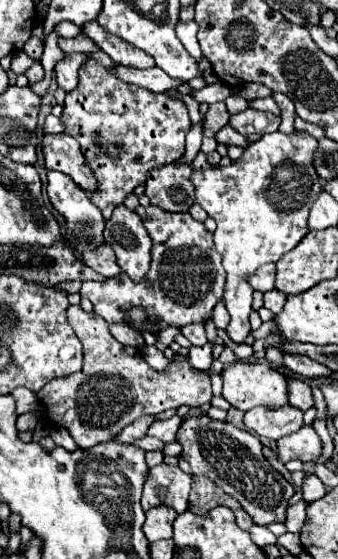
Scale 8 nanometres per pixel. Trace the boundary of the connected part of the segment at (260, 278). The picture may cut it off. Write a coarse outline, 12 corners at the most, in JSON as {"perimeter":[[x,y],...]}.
{"perimeter":[[262,265],[250,277],[256,291],[270,291],[276,283],[276,265]]}

